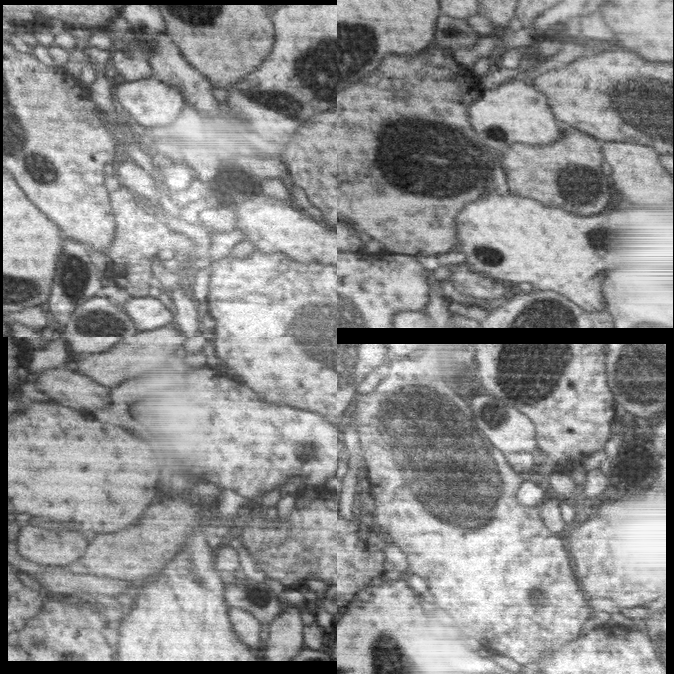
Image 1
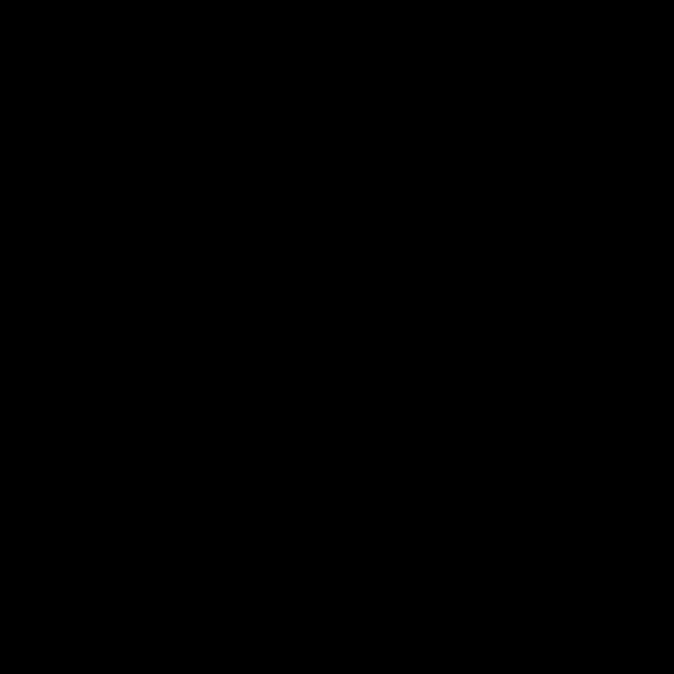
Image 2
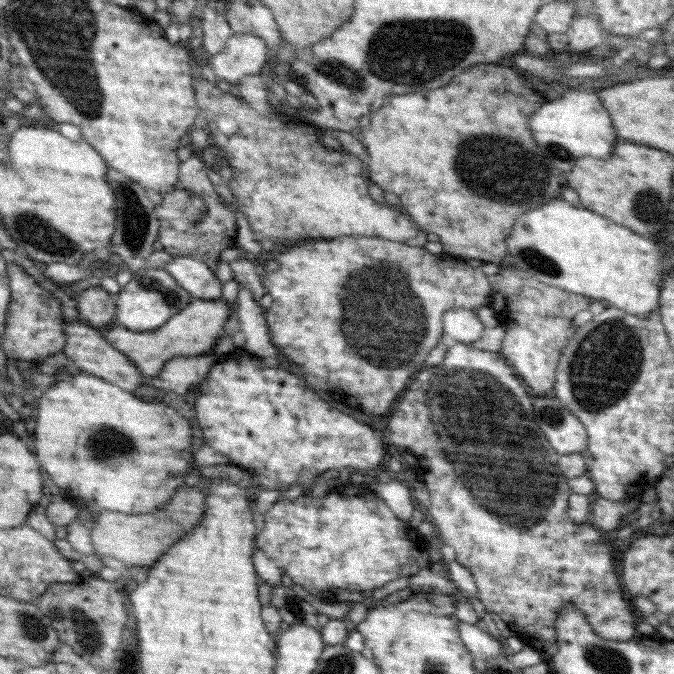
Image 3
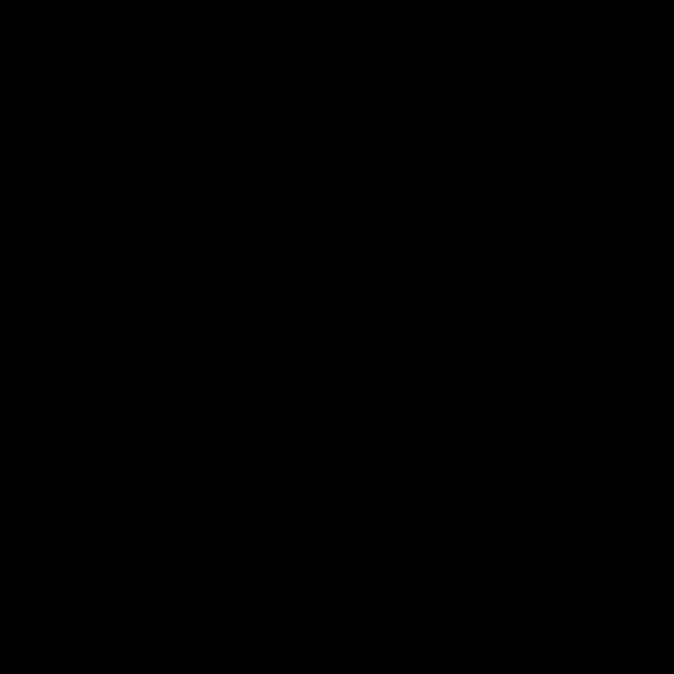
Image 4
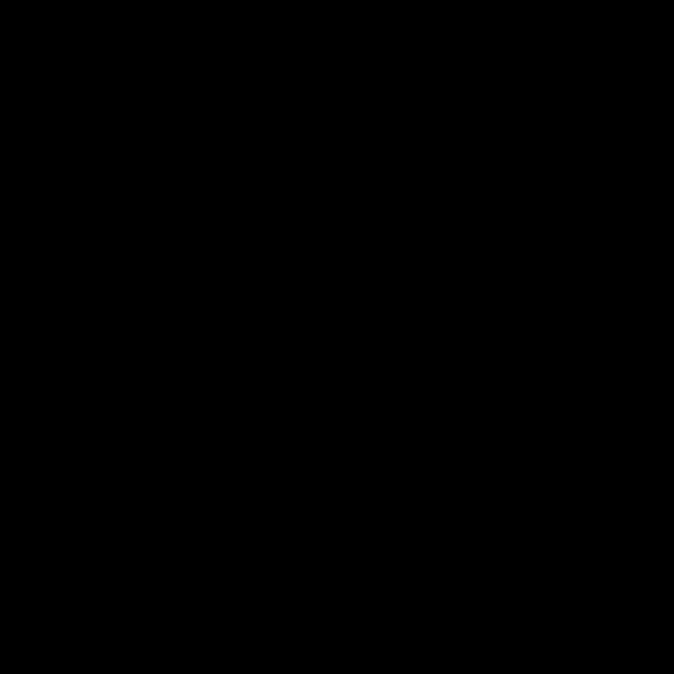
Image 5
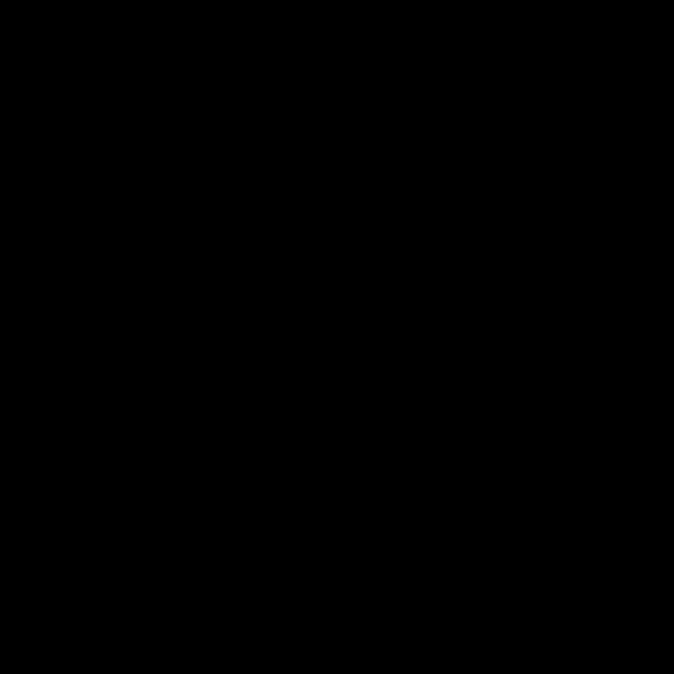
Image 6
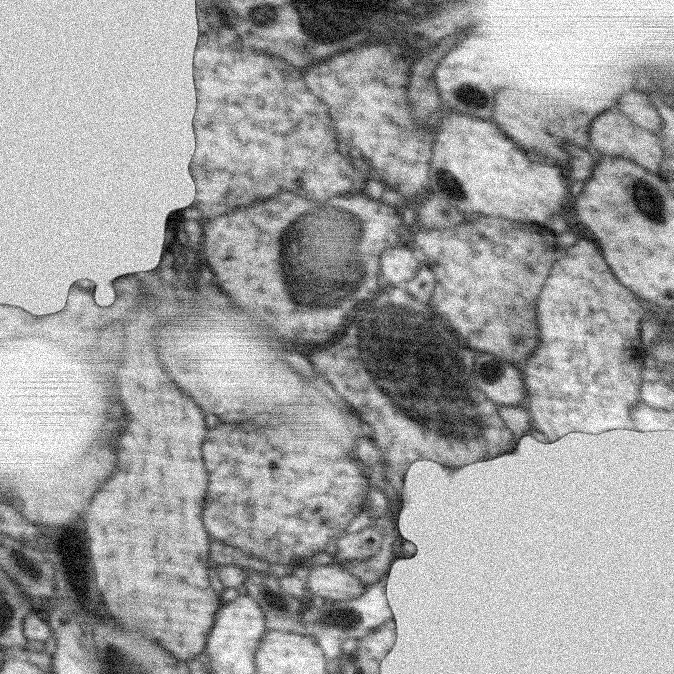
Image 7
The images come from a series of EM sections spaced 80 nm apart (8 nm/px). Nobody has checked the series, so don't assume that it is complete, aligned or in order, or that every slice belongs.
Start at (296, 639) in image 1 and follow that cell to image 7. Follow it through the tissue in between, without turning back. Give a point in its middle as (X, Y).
(238, 631)

